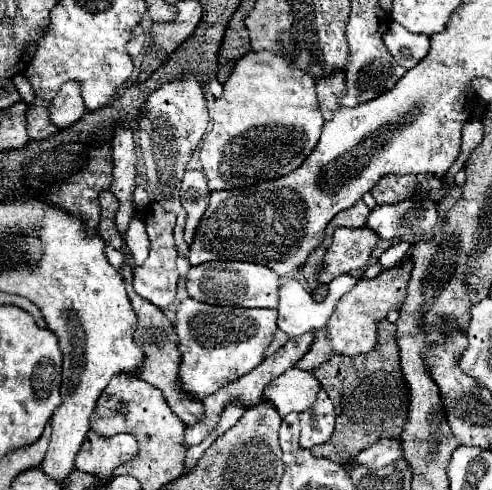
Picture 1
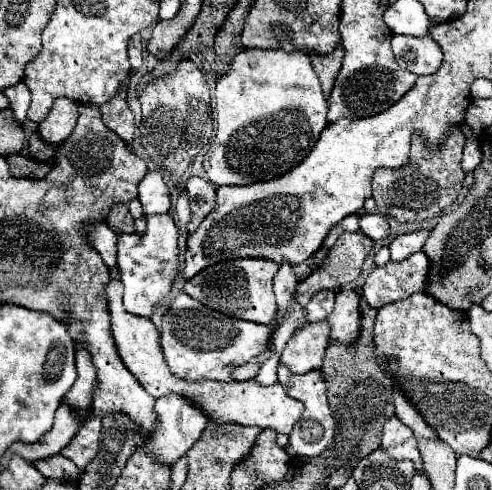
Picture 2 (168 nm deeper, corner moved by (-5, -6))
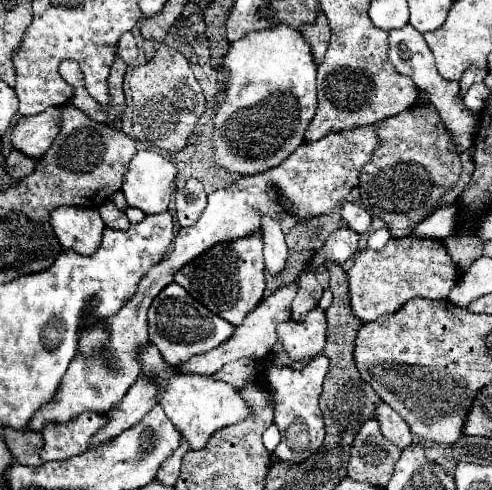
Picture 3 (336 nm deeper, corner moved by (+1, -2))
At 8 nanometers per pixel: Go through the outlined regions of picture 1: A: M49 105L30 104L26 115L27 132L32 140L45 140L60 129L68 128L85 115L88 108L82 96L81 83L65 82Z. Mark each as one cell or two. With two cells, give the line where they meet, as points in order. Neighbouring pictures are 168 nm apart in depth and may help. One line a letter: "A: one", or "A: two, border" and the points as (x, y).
A: two, border (49, 104), (49, 119), (59, 129)

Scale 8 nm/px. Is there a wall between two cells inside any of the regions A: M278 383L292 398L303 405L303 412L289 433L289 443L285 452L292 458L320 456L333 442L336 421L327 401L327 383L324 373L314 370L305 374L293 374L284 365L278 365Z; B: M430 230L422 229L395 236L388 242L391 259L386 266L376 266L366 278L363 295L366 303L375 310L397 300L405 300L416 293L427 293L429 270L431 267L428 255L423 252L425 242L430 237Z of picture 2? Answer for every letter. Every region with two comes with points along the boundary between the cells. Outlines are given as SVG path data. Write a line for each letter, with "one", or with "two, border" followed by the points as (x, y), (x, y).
A: one
B: two, border (422, 250), (420, 249), (401, 260), (391, 260)

